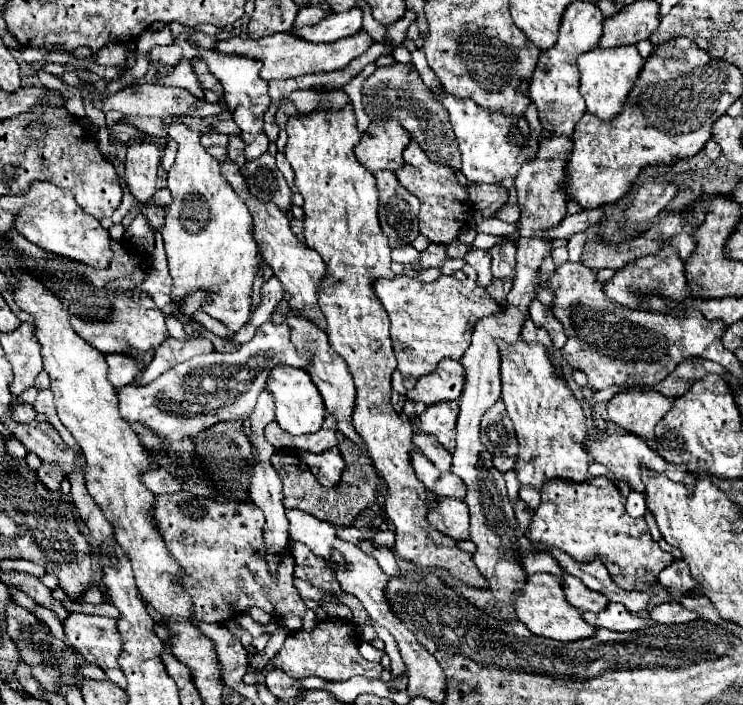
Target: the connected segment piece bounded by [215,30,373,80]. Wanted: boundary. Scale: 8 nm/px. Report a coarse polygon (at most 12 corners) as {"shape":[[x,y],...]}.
{"shape":[[289,32],[215,42],[215,52],[263,64],[259,76],[343,70],[373,40],[311,44]]}

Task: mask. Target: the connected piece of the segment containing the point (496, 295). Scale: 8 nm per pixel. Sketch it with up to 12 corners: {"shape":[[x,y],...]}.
{"shape":[[493,280],[487,292],[493,300],[503,304],[511,282]]}

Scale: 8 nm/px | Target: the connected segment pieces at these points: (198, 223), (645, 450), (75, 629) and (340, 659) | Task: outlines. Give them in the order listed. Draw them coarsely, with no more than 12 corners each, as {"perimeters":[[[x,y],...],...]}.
{"perimeters":[[[127,116],[175,138],[161,238],[167,316],[191,292],[237,332],[259,270],[251,214],[199,132]],[[605,434],[589,444],[595,462],[615,480],[645,492],[641,468],[687,488],[687,466],[667,464],[639,436]],[[71,614],[65,636],[122,689],[115,619]],[[353,620],[291,632],[271,664],[291,678],[379,678]]]}

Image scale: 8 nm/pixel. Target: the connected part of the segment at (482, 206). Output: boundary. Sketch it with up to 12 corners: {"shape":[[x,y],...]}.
{"shape":[[495,184],[467,188],[471,204],[491,218],[509,198]]}

